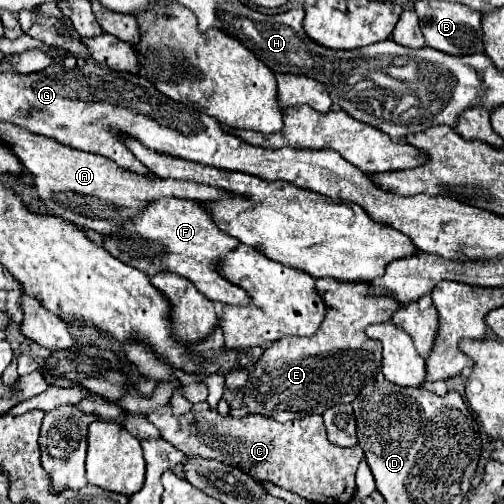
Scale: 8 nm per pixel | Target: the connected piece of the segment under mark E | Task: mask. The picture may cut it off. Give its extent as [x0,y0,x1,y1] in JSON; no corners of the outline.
[244,278,402,422]

